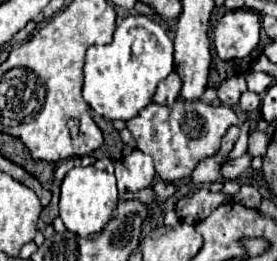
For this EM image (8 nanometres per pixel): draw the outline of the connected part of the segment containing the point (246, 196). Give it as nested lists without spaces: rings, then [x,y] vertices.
[[[243,185],[241,187],[241,191],[233,197],[237,203],[243,203],[243,205],[247,205],[247,207],[259,207],[259,201],[261,201],[261,195],[259,195],[259,191],[255,189],[255,187],[251,187],[251,185]]]

